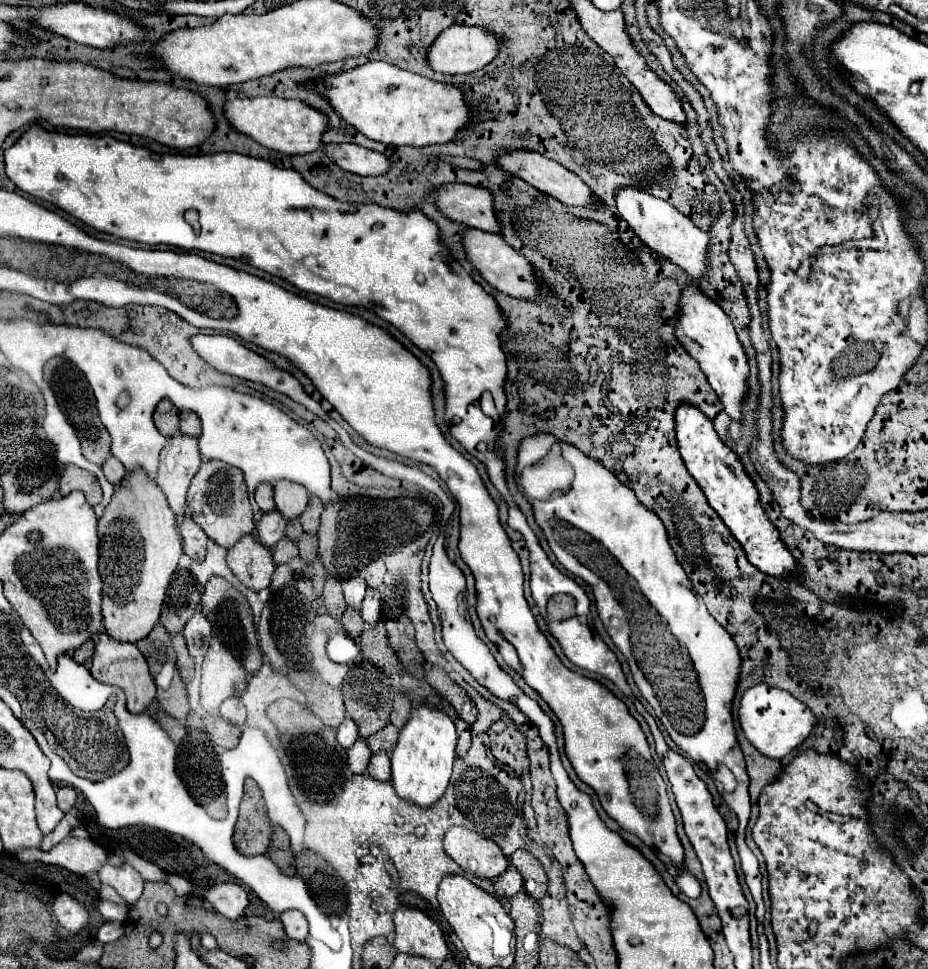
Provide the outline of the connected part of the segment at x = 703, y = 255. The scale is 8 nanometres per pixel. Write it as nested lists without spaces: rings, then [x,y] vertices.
[[[621,187],[619,189],[617,209],[619,209],[619,215],[631,225],[631,229],[637,233],[637,237],[647,247],[651,247],[659,255],[671,259],[675,265],[679,265],[695,281],[707,279],[709,233],[697,229],[689,217],[679,213],[671,203],[657,199],[653,195],[647,195],[645,191],[641,191],[637,187]]]

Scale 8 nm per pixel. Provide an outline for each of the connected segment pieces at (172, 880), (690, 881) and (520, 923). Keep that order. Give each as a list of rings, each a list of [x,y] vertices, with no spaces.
[[[167,875],[167,883],[171,885],[171,889],[173,889],[177,895],[189,895],[189,893],[193,891],[193,885],[191,885],[187,879],[179,877],[179,875]]]
[[[681,873],[675,881],[677,881],[679,889],[681,889],[687,897],[691,897],[691,899],[697,899],[697,897],[699,897],[701,885],[699,885],[699,881],[695,879],[695,875],[691,875],[691,873]]]
[[[525,891],[511,899],[511,917],[515,921],[515,937],[525,937],[527,933],[541,929],[541,905],[531,899]]]

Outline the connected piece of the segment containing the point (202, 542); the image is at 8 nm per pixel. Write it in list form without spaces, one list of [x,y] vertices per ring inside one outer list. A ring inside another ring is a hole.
[[[185,513],[179,521],[181,525],[181,537],[183,537],[183,551],[191,559],[203,559],[205,557],[205,545],[207,545],[207,535],[203,529],[191,519],[189,513]]]

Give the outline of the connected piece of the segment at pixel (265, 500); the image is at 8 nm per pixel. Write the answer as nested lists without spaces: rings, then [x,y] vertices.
[[[261,483],[255,489],[255,501],[261,507],[263,513],[269,513],[275,509],[275,501],[273,501],[273,485],[269,483]]]

